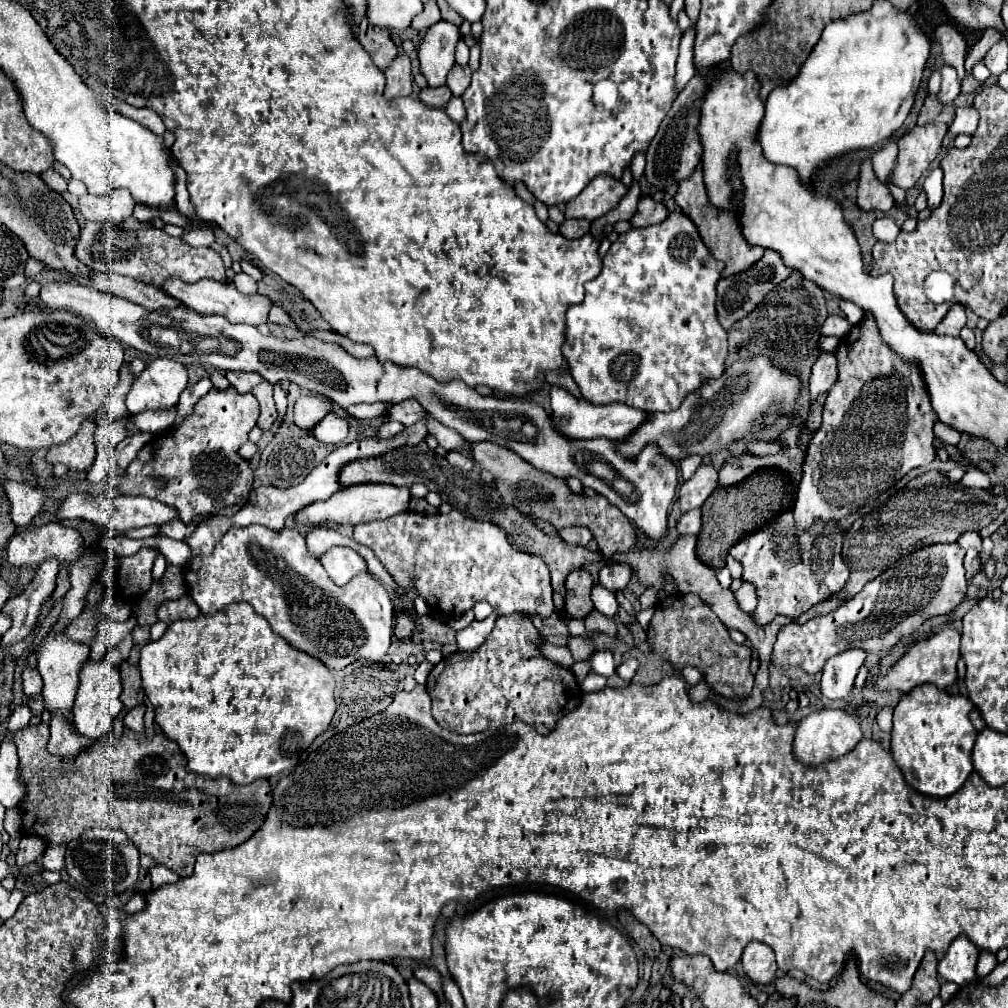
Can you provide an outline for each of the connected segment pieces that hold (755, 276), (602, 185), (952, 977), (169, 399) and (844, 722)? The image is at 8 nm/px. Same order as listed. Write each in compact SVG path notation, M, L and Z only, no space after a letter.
M765 249L763 257L759 259L759 263L755 263L755 267L749 267L747 271L741 271L739 275L719 279L719 283L717 283L717 313L719 313L719 323L723 325L723 329L731 329L731 325L735 321L739 321L747 313L751 313L763 301L763 297L775 285L779 285L783 279L787 279L791 273L793 271L783 263L783 259L777 251Z
M601 175L593 179L575 199L567 203L565 217L567 219L587 219L595 221L607 215L613 207L617 207L619 199L627 193L627 187L619 179L611 179L611 175Z
M957 937L945 957L939 961L939 975L959 987L963 983L971 983L977 979L977 959L979 949L967 937Z
M155 359L131 385L125 405L131 415L141 411L171 409L177 405L181 391L187 387L185 365L169 359Z
M821 709L803 717L795 727L793 737L793 757L805 767L817 767L849 753L861 739L859 723L847 715L843 709Z

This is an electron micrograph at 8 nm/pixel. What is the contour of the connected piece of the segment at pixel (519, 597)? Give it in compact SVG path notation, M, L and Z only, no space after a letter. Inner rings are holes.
M455 509L447 515L403 511L385 521L357 525L353 539L359 545L369 547L377 555L377 559L381 559L383 567L397 585L401 585L407 591L415 591L421 599L425 599L429 607L435 607L439 615L445 615L445 619L461 617L481 601L489 603L499 615L531 613L541 619L547 619L555 611L547 565L537 555L517 551L509 543L507 533L491 521L475 521Z

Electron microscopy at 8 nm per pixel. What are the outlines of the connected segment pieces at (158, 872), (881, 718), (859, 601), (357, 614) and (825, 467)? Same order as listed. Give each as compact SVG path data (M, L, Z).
M155 865L149 873L151 873L153 889L159 889L163 885L171 885L171 883L177 883L179 881L179 877L173 871L169 871L167 867L163 867L163 865Z
M886 706L876 716L876 723L883 732L891 732L893 715L892 713L892 708L890 706Z
M951 543L923 547L901 557L893 567L869 581L861 593L847 599L847 603L833 613L815 617L803 625L791 623L783 627L771 653L771 665L801 667L809 675L815 675L823 671L827 659L849 649L863 649L867 655L881 657L927 619L947 615L963 601L967 591L963 555L965 551L961 551L957 543Z
M259 525L231 527L211 557L191 557L191 561L185 565L185 581L191 599L199 605L203 615L215 615L231 603L245 601L255 609L257 615L267 619L273 633L283 637L291 647L319 659L331 671L343 669L359 659L379 663L391 647L393 605L389 601L387 589L367 573L353 577L343 587L337 587L327 577L321 561L309 555L305 537L297 529L271 531L269 527Z
M871 319L859 321L847 333L837 347L837 359L839 379L827 393L823 423L803 461L793 507L799 533L817 521L843 521L891 489L911 469L935 459L933 425L937 415L931 409L923 379L919 379L919 369L889 351Z

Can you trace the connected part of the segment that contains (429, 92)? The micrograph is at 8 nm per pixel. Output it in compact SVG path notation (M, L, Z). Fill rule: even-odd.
M441 87L441 89L423 89L421 91L421 101L427 103L427 107L435 107L435 109L445 109L447 103L451 99L451 91L449 87Z

